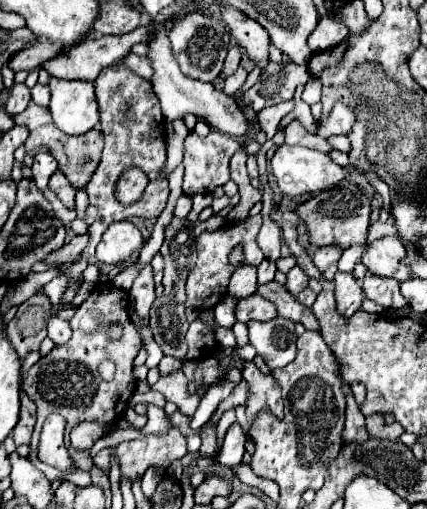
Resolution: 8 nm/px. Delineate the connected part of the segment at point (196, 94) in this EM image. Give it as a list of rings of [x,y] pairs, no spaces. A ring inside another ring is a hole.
[[[143,18],[143,24],[147,24],[151,28],[151,38],[147,42],[147,58],[151,62],[151,68],[153,68],[153,78],[151,78],[151,84],[153,84],[153,92],[157,94],[159,102],[161,102],[161,110],[163,110],[163,116],[173,122],[177,118],[181,118],[183,114],[195,114],[197,118],[203,118],[211,128],[223,132],[223,134],[229,134],[233,138],[241,138],[241,140],[247,140],[253,136],[253,132],[259,132],[261,126],[259,126],[259,120],[253,118],[253,120],[247,120],[245,114],[241,112],[241,108],[237,106],[237,102],[227,96],[225,92],[219,92],[213,88],[213,84],[207,84],[207,82],[201,82],[201,80],[191,80],[187,78],[181,70],[179,70],[179,64],[171,52],[171,44],[169,44],[169,38],[167,38],[167,30],[161,22],[157,22],[155,18]]]

